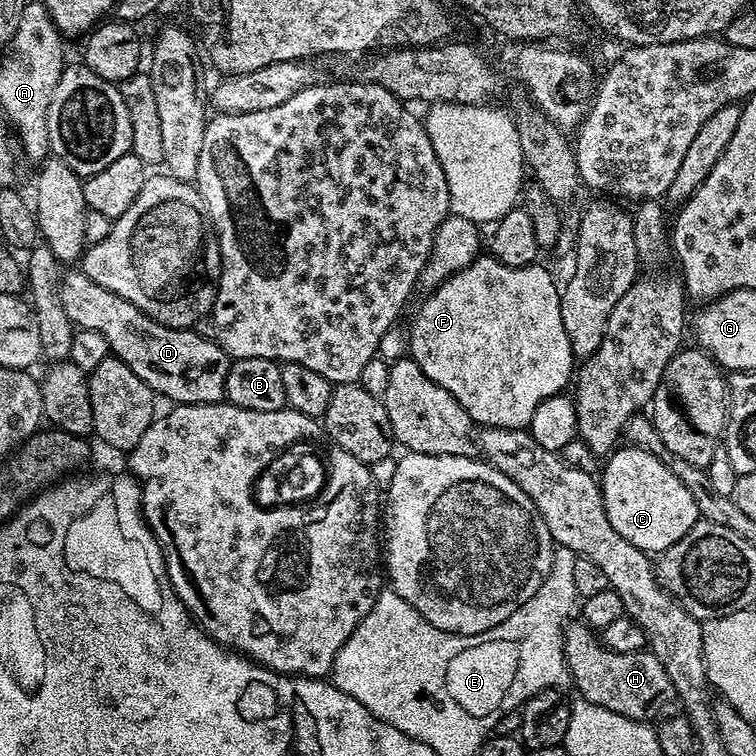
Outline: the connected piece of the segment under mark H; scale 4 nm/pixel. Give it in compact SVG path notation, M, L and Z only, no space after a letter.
M571 621L565 627L564 657L569 677L581 699L631 720L653 721L653 717L675 697L662 662L650 650L630 654L612 652L604 648L595 631L583 621Z

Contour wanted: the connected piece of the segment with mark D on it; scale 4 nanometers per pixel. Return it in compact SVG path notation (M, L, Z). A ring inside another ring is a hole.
M82 270L65 271L60 290L62 307L70 322L77 329L97 331L102 338L106 338L109 353L117 360L126 362L126 366L130 366L130 370L134 370L134 374L138 374L142 382L152 387L153 393L161 397L169 396L176 404L219 404L225 399L224 387L230 357L216 340L202 338L195 330L167 328L164 324L159 324L157 320L152 320L142 310L126 302L126 298L106 290L106 286L98 286L98 282L94 282Z

